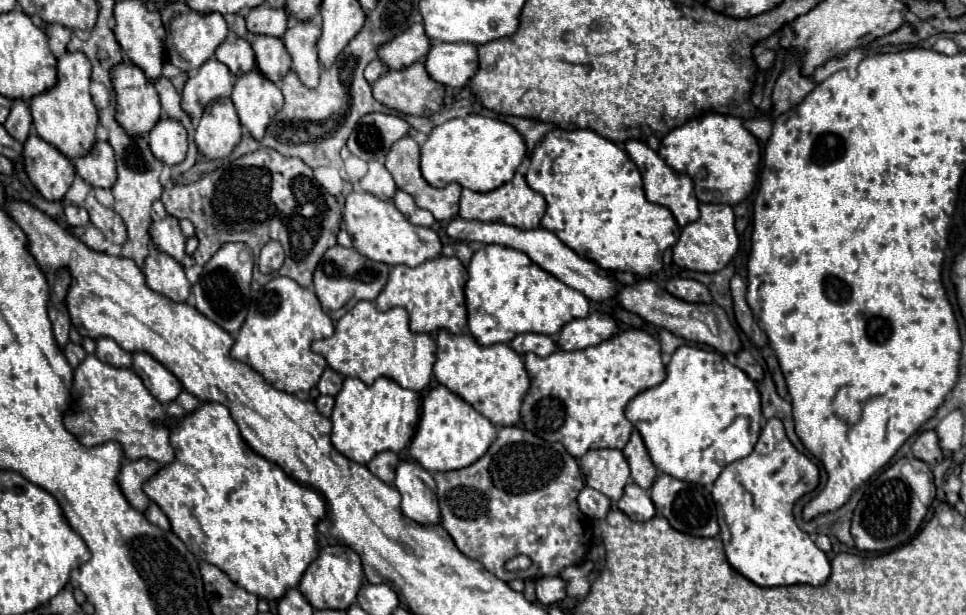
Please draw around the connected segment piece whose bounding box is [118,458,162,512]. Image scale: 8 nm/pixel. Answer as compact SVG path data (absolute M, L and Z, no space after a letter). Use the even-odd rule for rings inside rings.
M134 460L134 462L124 462L120 476L118 476L118 484L126 496L126 500L138 510L138 512L146 512L146 508L150 506L150 498L144 494L142 486L146 480L150 480L162 466L154 460Z

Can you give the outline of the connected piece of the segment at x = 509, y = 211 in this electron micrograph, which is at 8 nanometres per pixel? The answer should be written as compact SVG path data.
M516 174L510 182L502 184L490 192L472 192L462 190L460 196L460 212L458 216L464 220L480 220L480 222L502 222L508 226L516 226L520 230L532 230L540 226L540 220L546 212L546 200L542 194L534 192L522 174Z

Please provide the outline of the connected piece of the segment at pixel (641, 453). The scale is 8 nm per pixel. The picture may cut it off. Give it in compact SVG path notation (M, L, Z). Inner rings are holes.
M638 430L632 432L630 442L626 444L626 448L624 448L622 452L624 452L624 456L626 456L628 464L630 464L630 470L632 470L630 476L632 476L632 480L634 480L640 488L648 490L648 488L654 484L654 480L656 480L656 476L658 476L658 470L656 470L656 466L652 464L650 456L648 456L648 450L646 450L646 446L644 446Z

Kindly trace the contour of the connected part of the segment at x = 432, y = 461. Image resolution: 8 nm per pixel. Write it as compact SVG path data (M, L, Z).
M446 386L432 388L422 404L422 418L410 444L410 456L428 472L450 472L474 464L496 438L496 426Z

